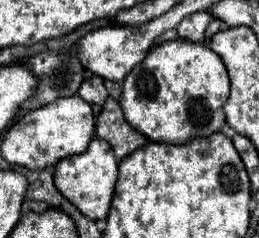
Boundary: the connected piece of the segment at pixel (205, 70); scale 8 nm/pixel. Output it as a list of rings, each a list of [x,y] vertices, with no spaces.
[[[184,40],[154,46],[140,66],[136,66],[122,84],[120,104],[134,130],[146,134],[150,142],[184,144],[192,138],[204,138],[226,126],[222,110],[230,96],[230,78],[226,66],[208,44]]]

